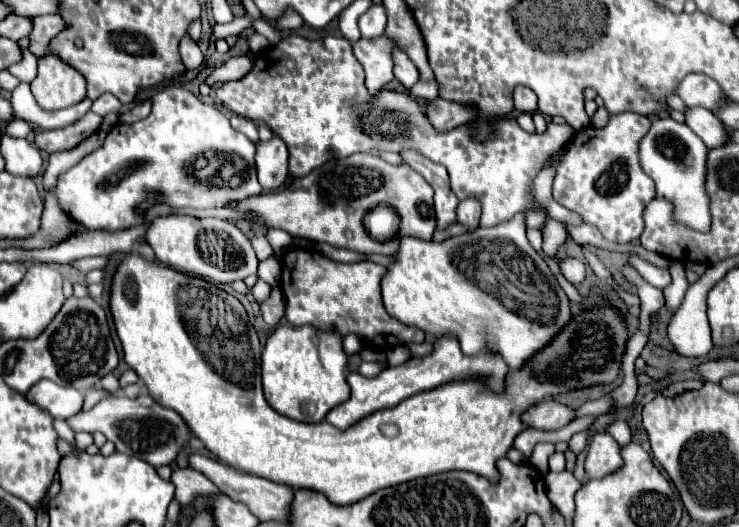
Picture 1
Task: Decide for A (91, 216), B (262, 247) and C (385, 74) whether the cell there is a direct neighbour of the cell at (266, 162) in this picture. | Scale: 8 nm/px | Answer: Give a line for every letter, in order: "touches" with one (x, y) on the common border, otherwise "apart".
A: touches (256, 168)
B: apart
C: apart

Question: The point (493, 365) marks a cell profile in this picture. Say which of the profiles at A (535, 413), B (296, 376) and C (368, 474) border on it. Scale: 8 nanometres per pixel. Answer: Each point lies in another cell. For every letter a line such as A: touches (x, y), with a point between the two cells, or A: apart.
A: apart
B: touches (342, 401)
C: touches (420, 393)

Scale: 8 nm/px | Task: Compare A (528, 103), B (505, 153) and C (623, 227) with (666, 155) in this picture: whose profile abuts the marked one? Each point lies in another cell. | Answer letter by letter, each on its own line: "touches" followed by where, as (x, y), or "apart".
A: apart
B: apart
C: touches (640, 161)

